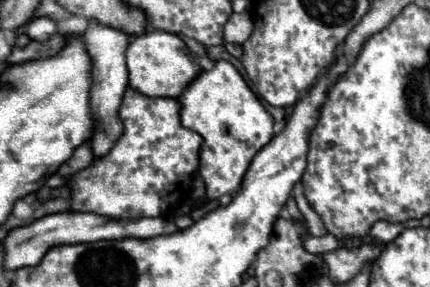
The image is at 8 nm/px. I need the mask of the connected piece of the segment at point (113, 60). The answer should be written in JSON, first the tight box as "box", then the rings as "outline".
{"box":[84,21,128,159],"outline":[[[90,21],[90,27],[84,31],[84,43],[92,57],[90,107],[96,121],[96,129],[90,143],[92,143],[94,157],[100,159],[100,155],[106,155],[114,147],[116,139],[124,133],[124,125],[120,123],[120,103],[128,87],[128,69],[126,69],[126,59],[124,59],[124,51],[128,47],[128,35],[118,29],[102,27],[96,21]]]}

